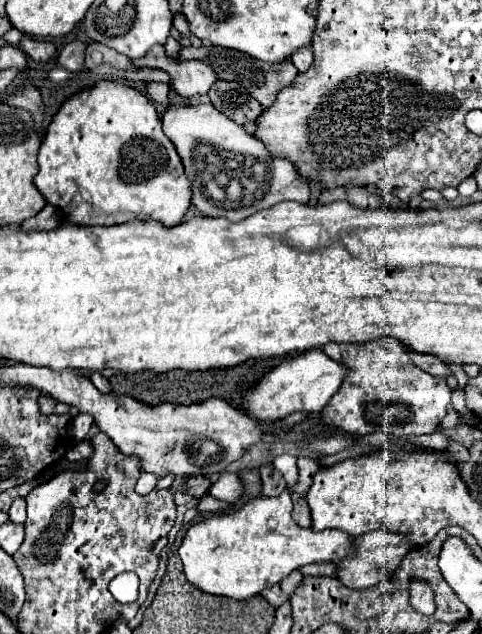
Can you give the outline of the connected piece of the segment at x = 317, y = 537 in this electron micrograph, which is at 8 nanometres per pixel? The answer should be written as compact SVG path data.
M280 454L274 458L274 468L278 468L288 482L280 496L252 498L234 510L210 514L208 518L188 528L178 552L190 584L208 594L246 600L260 594L264 588L276 584L304 564L326 560L336 562L352 550L352 538L342 530L314 532L308 528L300 528L292 520L290 486L298 482L296 460L298 458L290 454Z

